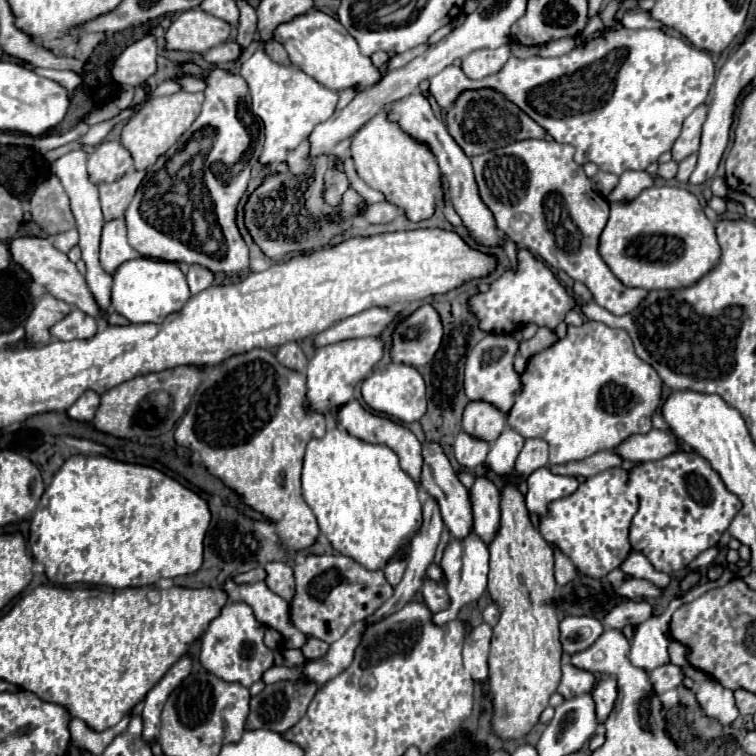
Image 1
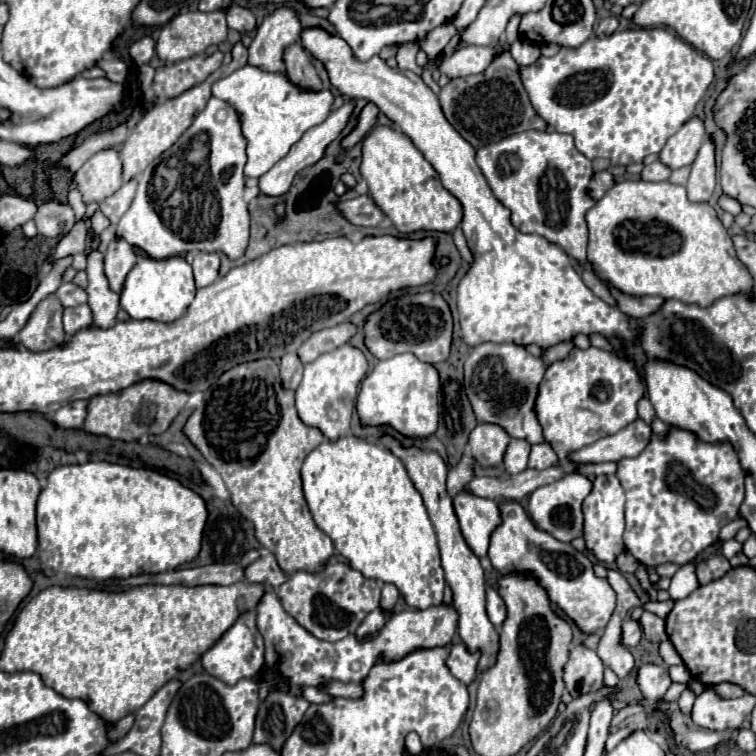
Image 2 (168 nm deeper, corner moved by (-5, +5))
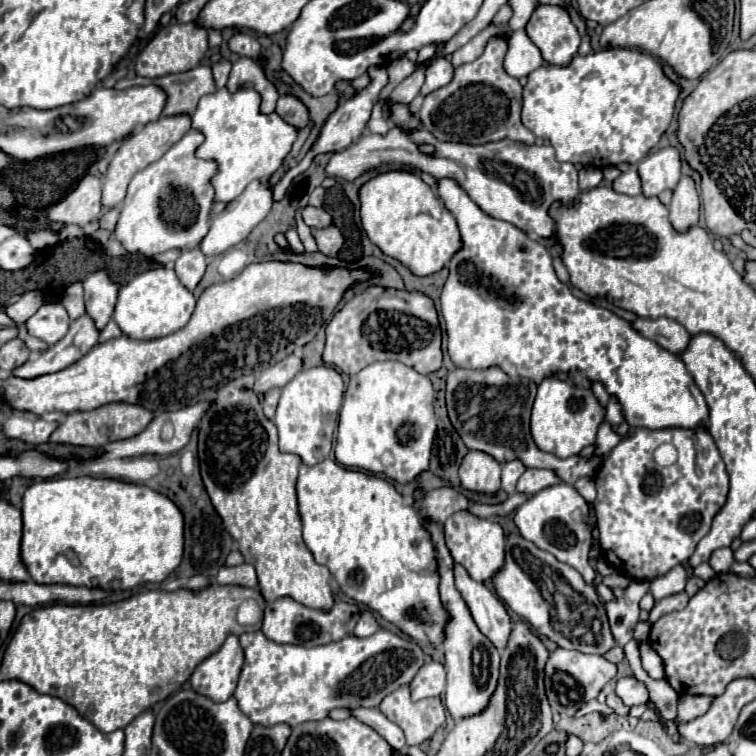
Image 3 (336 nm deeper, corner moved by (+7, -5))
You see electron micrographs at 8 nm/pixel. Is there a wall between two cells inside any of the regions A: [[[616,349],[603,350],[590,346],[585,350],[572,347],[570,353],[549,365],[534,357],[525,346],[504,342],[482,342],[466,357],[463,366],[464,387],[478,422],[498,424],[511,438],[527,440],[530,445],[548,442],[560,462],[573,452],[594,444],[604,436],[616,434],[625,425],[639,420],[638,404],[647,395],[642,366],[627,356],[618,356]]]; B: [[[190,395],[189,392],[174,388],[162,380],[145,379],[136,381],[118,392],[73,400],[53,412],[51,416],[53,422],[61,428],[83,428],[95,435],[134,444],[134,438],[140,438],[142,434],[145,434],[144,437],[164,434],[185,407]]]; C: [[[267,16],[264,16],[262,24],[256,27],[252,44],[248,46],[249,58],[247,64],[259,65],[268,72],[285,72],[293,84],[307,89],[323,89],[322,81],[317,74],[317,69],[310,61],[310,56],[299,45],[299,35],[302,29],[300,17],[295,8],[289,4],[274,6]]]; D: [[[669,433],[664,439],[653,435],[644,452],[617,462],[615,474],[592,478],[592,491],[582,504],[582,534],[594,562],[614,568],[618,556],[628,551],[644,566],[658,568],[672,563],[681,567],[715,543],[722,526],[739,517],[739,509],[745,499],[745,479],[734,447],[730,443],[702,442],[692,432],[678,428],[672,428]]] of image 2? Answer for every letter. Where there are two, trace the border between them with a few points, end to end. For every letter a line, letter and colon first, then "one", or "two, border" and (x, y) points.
A: two, border (549, 365), (536, 388), (532, 404), (532, 411), (545, 441)
B: two, border (89, 399), (87, 413), (82, 427)
C: two, border (298, 43), (292, 43), (282, 53), (285, 71)
D: two, border (615, 473), (625, 493), (625, 526), (623, 531), (625, 550)

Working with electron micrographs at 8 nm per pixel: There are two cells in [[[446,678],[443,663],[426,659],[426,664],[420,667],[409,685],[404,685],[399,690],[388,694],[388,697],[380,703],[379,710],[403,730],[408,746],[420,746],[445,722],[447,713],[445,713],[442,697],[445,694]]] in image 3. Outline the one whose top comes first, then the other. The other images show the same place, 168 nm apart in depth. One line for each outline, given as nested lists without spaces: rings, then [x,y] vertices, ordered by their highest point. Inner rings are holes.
[[[426,659],[426,664],[416,672],[409,682],[409,693],[412,701],[427,698],[443,697],[446,687],[445,665],[432,659]]]
[[[409,685],[388,694],[379,710],[403,730],[408,746],[430,739],[447,717],[441,697],[412,701]]]

